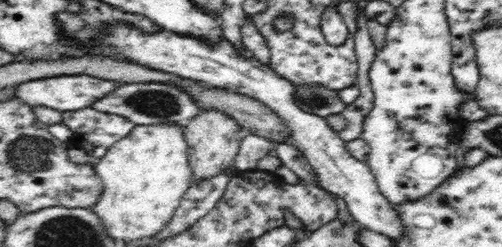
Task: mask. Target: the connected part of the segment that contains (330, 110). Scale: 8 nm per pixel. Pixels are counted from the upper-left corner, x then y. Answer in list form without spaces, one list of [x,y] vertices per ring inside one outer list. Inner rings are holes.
[[[294,85],[296,89],[296,103],[310,114],[326,117],[341,113],[348,106],[339,97],[336,90],[328,90],[323,86]]]

